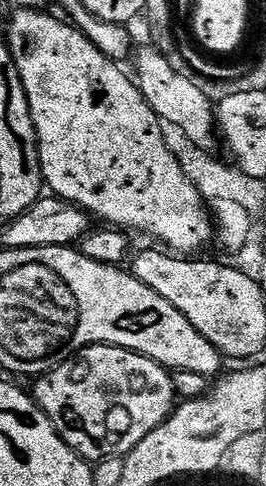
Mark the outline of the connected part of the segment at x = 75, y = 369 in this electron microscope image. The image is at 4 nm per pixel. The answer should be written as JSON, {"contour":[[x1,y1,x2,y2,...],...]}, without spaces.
{"contour":[[87,345,47,372,38,374,34,381,35,386,30,386,29,392,59,432,59,438,91,463,103,457,123,457,166,419,177,401,171,373,164,366,143,353,134,353,120,345]]}

